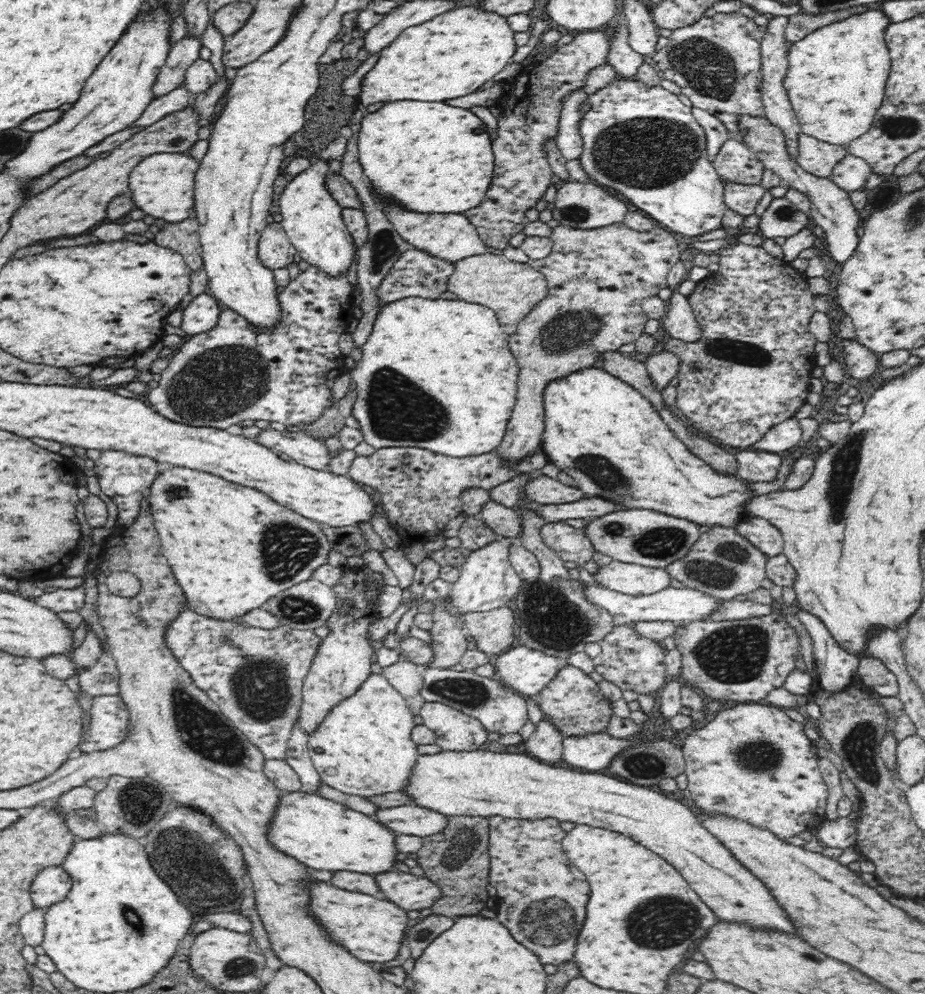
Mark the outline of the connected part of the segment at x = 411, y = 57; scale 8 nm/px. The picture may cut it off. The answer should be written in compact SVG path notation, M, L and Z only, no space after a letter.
M476 6L456 8L426 24L406 28L390 46L380 52L380 60L361 81L359 102L368 108L376 102L394 102L394 100L426 100L426 102L444 102L450 98L460 98L472 94L482 84L492 80L498 72L512 62L518 46L514 40L514 30L508 28L506 18L480 10Z

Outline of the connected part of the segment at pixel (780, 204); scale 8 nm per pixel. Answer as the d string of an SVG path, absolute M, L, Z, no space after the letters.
M786 197L772 199L770 206L760 217L759 230L766 238L790 238L811 227L809 215L800 212Z

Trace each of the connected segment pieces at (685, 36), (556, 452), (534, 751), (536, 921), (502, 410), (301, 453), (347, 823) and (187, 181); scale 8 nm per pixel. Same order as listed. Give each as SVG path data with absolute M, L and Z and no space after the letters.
M717 13L712 18L705 17L688 27L674 30L667 46L653 57L654 68L664 75L663 79L682 89L692 107L718 117L731 138L746 146L739 134L738 123L743 116L763 116L759 92L762 38L764 34L744 14Z
M598 366L577 370L567 377L562 377L560 380L554 380L554 384L550 384L544 392L544 412L546 412L546 428L544 428L544 436L542 436L541 450L549 458L549 462L556 465L560 471L566 472L577 482L577 488L582 490L584 494L589 497L602 498L603 500L610 500L618 504L622 509L626 510L650 510L652 512L660 512L672 516L673 518L680 518L688 520L698 527L714 528L720 526L721 528L732 528L736 530L736 526L740 522L744 522L749 517L748 502L758 495L752 494L748 484L744 480L740 480L736 474L720 474L721 471L716 472L712 466L699 456L696 456L686 445L674 434L674 431L664 423L662 417L658 415L656 409L652 407L650 401L642 396L632 385L626 381L620 380L618 377L606 372Z
M543 718L531 732L530 738L525 742L526 752L524 754L536 758L548 765L562 765L562 733Z
M489 816L487 819L488 880L496 888L496 896L500 900L496 921L510 931L514 940L530 949L543 965L553 964L560 967L561 964L572 962L575 944L578 944L578 932L584 922L590 888L586 886L584 874L562 852L561 842L566 831L560 827L557 818L519 820Z
M408 297L384 305L375 318L373 331L368 340L361 346L362 358L348 370L352 386L357 393L353 404L352 415L360 423L364 440L375 449L408 447L423 448L438 454L462 458L465 456L483 455L498 448L506 424L512 414L512 406L516 402L516 384L518 384L518 364L508 346L508 334L502 332L502 326L496 320L496 313L484 306L459 300L430 300L418 297Z
M268 428L260 432L254 440L275 453L284 452L290 460L300 465L319 471L329 471L332 457L324 440L308 436L304 431L286 433L285 430Z
M302 790L284 793L269 832L270 842L280 852L286 852L288 856L294 856L298 862L316 870L350 870L360 874L382 874L397 870L397 834L393 830L384 828L370 816L318 794L312 795Z
M159 153L144 158L132 169L129 176L130 192L136 208L170 223L195 217L194 174L198 169L199 162L189 153Z

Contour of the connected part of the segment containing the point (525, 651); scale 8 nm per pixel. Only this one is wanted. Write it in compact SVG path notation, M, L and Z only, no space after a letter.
M521 644L498 655L497 679L505 686L527 697L536 697L558 674L563 662Z

